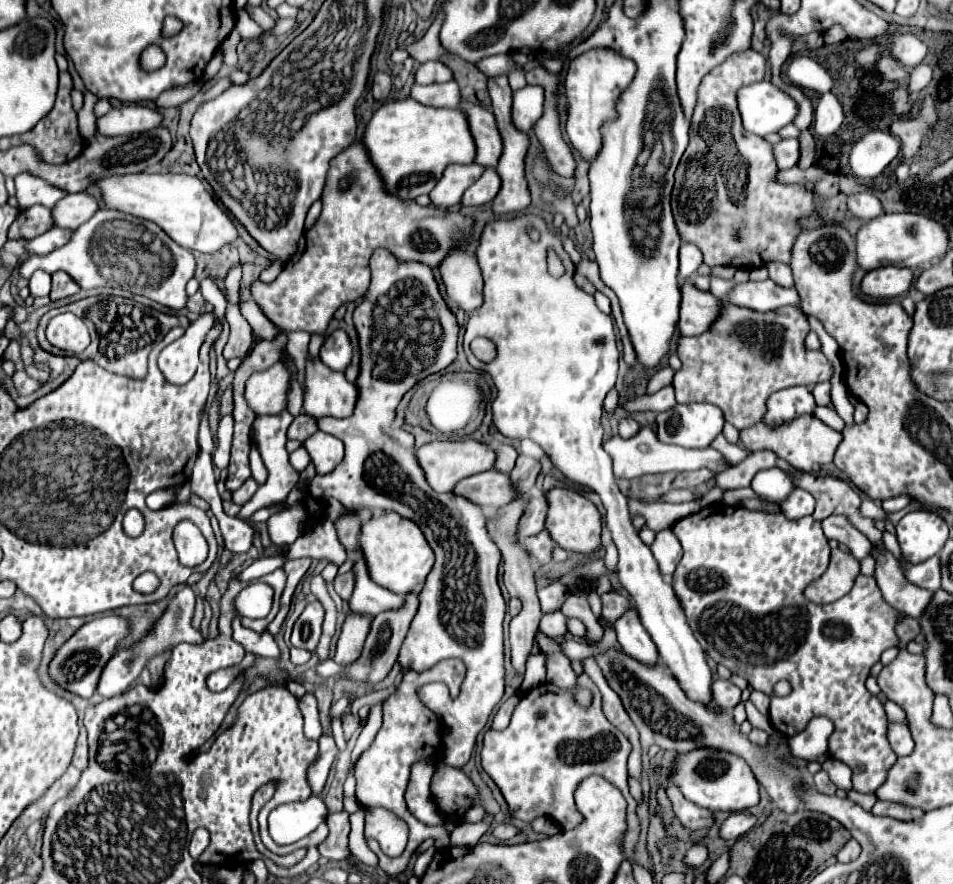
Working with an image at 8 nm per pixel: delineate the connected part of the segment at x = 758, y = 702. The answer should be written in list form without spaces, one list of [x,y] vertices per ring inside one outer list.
[[[751,691],[751,697],[749,699],[753,701],[753,705],[757,707],[757,711],[761,715],[769,715],[769,695],[765,695],[761,691]]]

